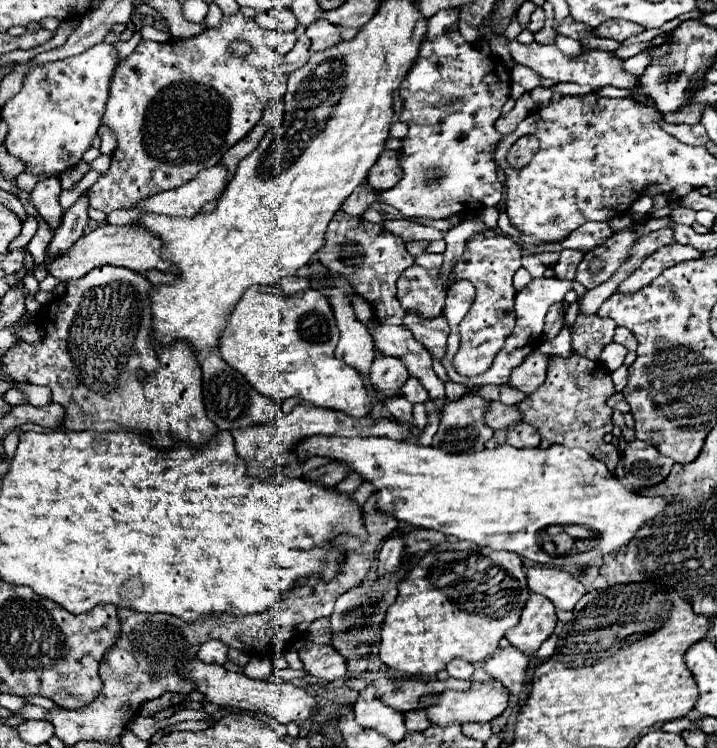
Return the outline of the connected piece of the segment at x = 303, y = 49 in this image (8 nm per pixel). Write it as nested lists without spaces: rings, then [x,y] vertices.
[[[299,36],[297,38],[297,44],[293,46],[293,50],[285,56],[283,64],[281,64],[281,70],[283,74],[291,74],[299,68],[303,68],[307,62],[309,62],[309,38],[307,36]]]

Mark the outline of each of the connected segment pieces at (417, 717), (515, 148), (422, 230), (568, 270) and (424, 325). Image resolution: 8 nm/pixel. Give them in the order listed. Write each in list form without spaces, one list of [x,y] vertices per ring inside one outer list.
[[[419,706],[415,710],[409,710],[405,714],[405,726],[407,726],[407,730],[419,730],[419,732],[429,728],[431,724],[429,724],[429,718],[425,716],[425,708]]]
[[[525,135],[511,146],[507,162],[513,168],[523,168],[529,164],[529,160],[533,158],[533,152],[537,150],[539,150],[539,140],[533,135]]]
[[[387,220],[383,228],[395,232],[395,236],[403,238],[405,242],[419,242],[419,240],[433,242],[433,240],[443,240],[445,236],[445,232],[441,230],[431,228],[431,226],[421,226],[413,220]]]
[[[563,250],[561,256],[559,256],[559,262],[555,264],[555,274],[559,278],[565,278],[565,280],[573,280],[577,270],[577,264],[581,260],[581,256],[585,256],[586,252],[578,250]]]
[[[415,312],[405,314],[405,326],[413,332],[413,336],[425,344],[425,348],[433,354],[433,358],[443,360],[445,358],[445,346],[449,336],[449,324],[443,316],[421,320]]]

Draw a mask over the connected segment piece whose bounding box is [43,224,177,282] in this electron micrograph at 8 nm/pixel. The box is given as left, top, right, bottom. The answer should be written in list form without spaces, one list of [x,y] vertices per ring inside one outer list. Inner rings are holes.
[[[111,224],[99,226],[99,228],[91,230],[89,234],[83,234],[77,240],[77,244],[73,246],[73,250],[65,252],[65,256],[46,257],[43,265],[50,275],[67,282],[71,279],[81,278],[81,276],[89,274],[93,268],[99,268],[105,264],[123,266],[123,268],[129,268],[129,270],[135,270],[141,274],[151,268],[177,274],[177,268],[161,258],[161,240],[155,234],[151,234],[149,230],[145,230],[143,226],[139,226],[139,228],[137,226],[111,226]]]

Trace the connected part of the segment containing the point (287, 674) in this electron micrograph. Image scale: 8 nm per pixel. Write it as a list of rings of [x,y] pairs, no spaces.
[[[273,667],[273,674],[282,681],[289,681],[295,678],[301,678],[307,675],[304,669],[293,670],[290,668],[277,669]]]

